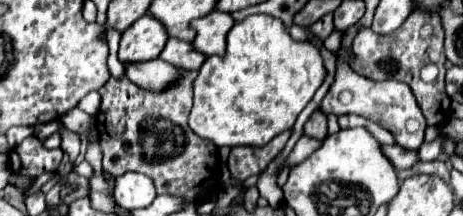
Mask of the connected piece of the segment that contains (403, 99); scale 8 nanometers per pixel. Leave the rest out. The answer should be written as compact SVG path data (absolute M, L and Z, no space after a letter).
M337 62L335 82L329 88L327 96L323 98L321 110L325 114L335 114L335 116L359 114L359 116L383 126L385 130L389 130L395 136L395 142L407 150L417 150L423 144L423 134L425 134L427 124L425 124L425 116L421 114L421 110L415 102L411 88L397 80L383 80L383 82L367 80L367 78L355 74L343 62Z

